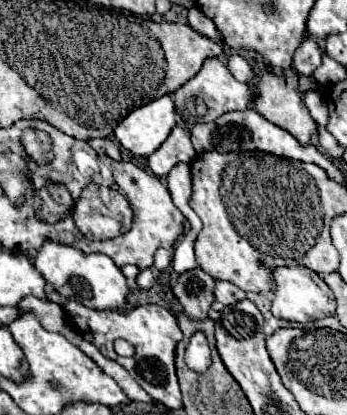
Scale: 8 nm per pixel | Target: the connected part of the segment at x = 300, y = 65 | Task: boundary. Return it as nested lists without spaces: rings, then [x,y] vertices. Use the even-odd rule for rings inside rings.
[[[306,38],[294,54],[294,68],[300,74],[312,74],[322,64],[324,50],[314,38]]]

